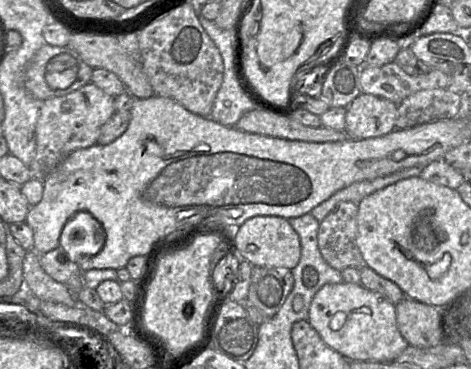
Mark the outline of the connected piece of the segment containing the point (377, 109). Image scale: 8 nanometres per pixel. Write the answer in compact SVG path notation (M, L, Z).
M360 93L346 106L345 132L350 139L384 136L394 129L398 104L383 97Z

